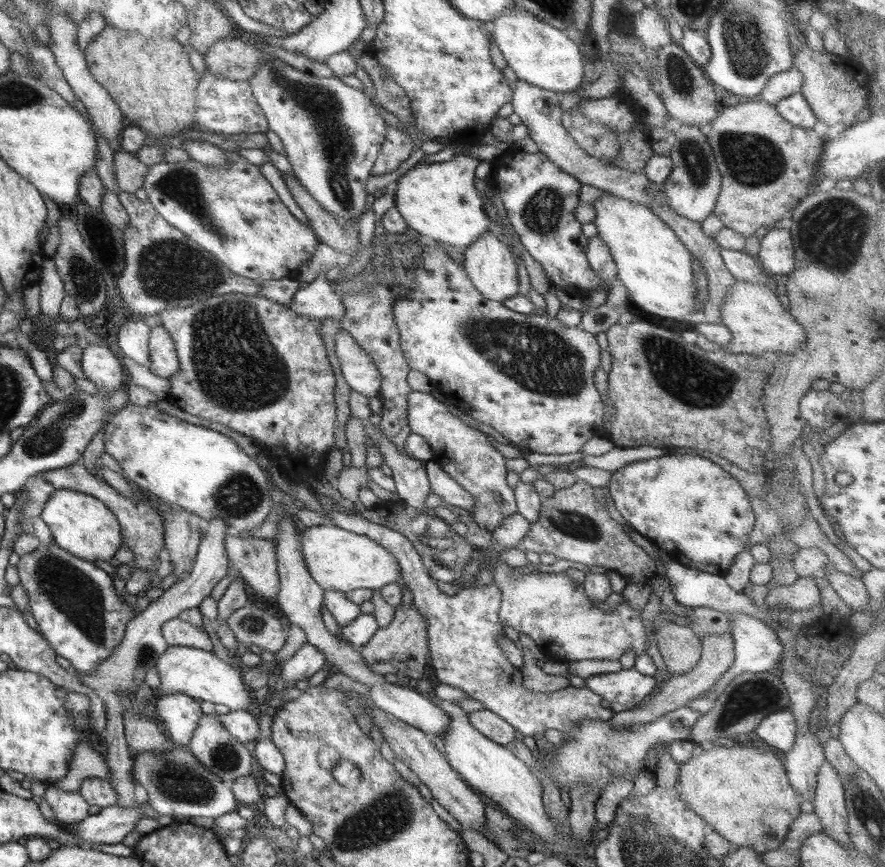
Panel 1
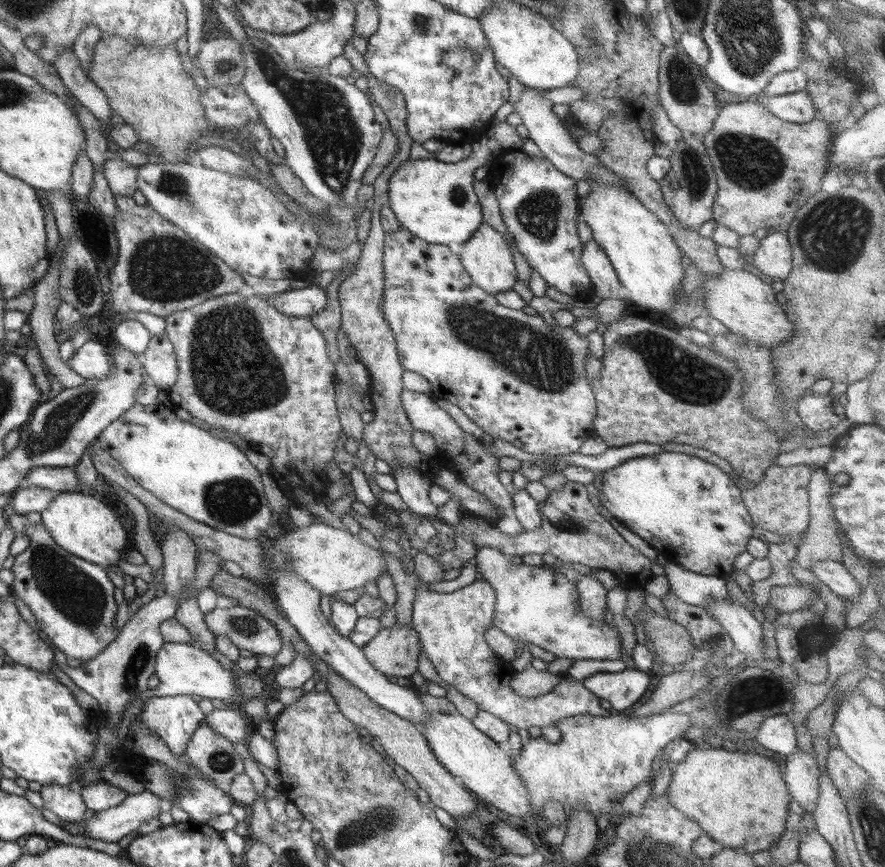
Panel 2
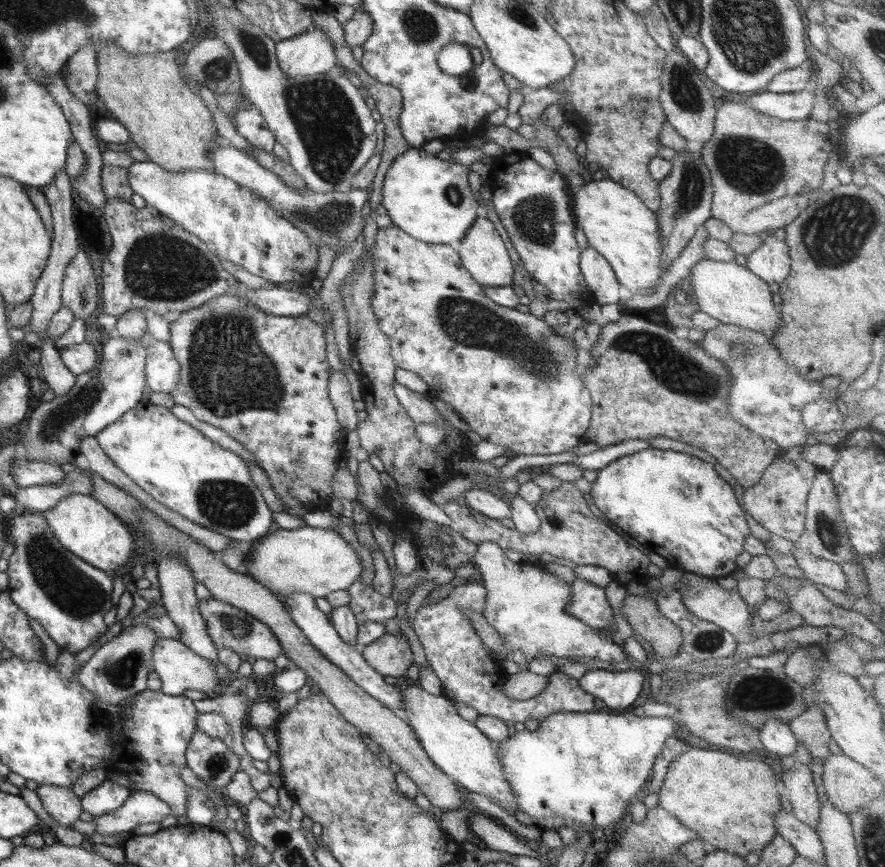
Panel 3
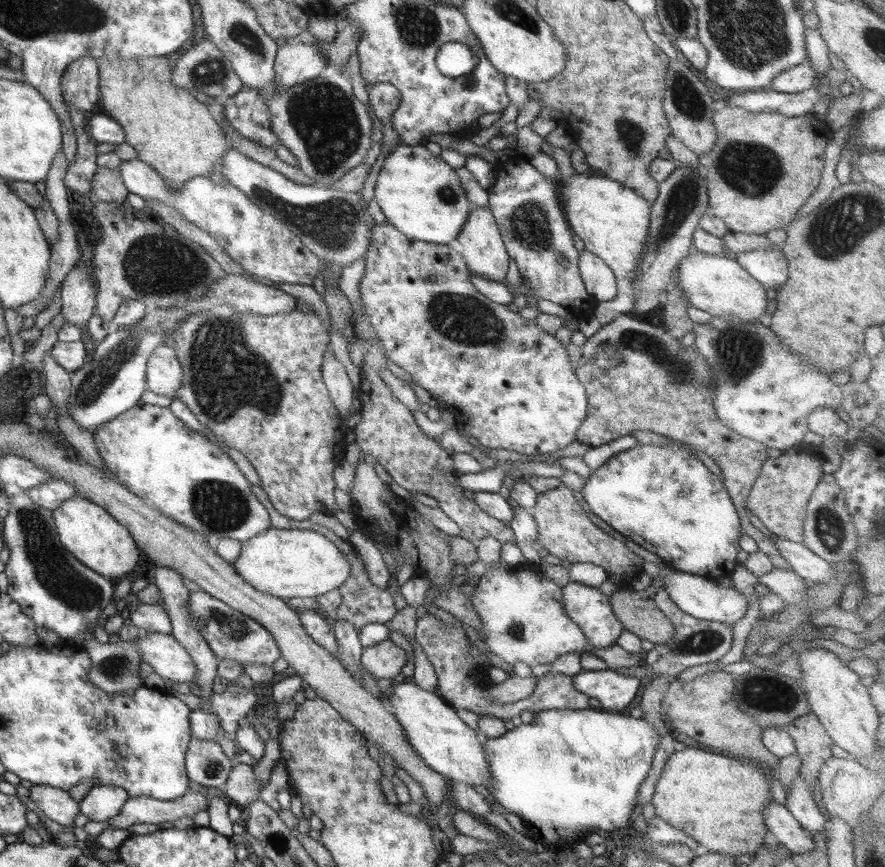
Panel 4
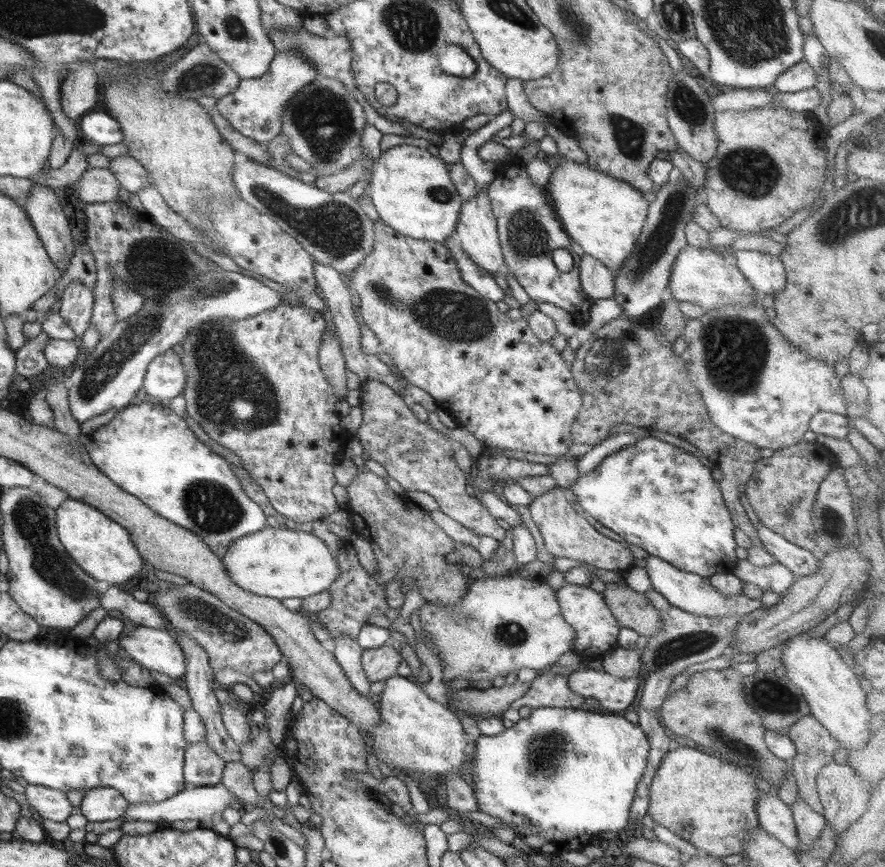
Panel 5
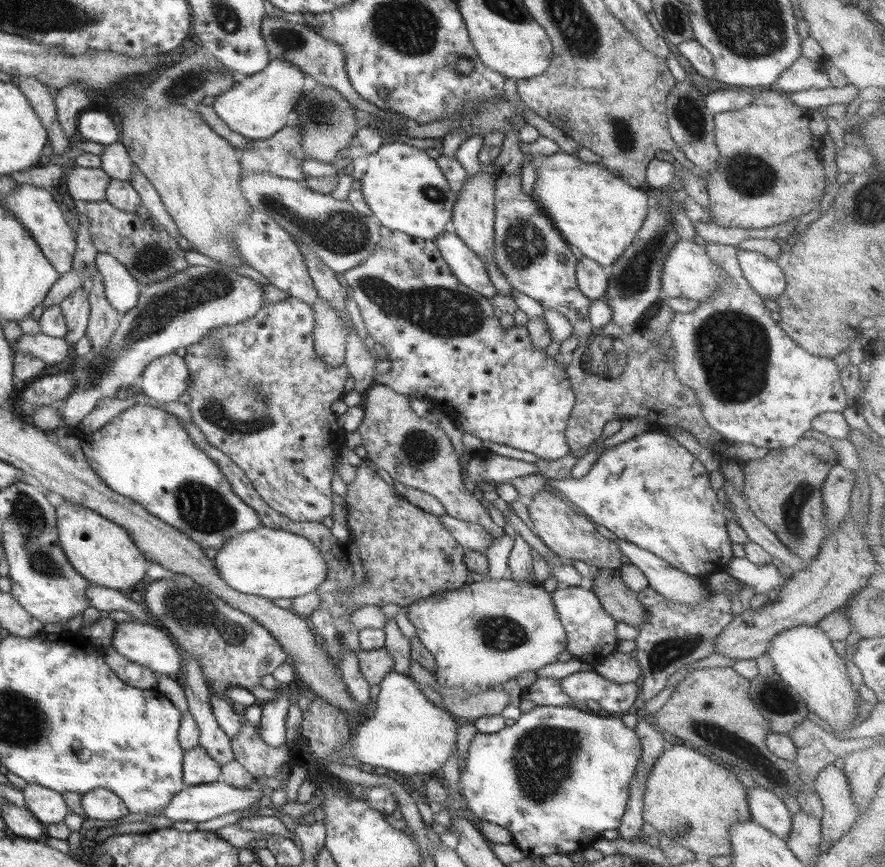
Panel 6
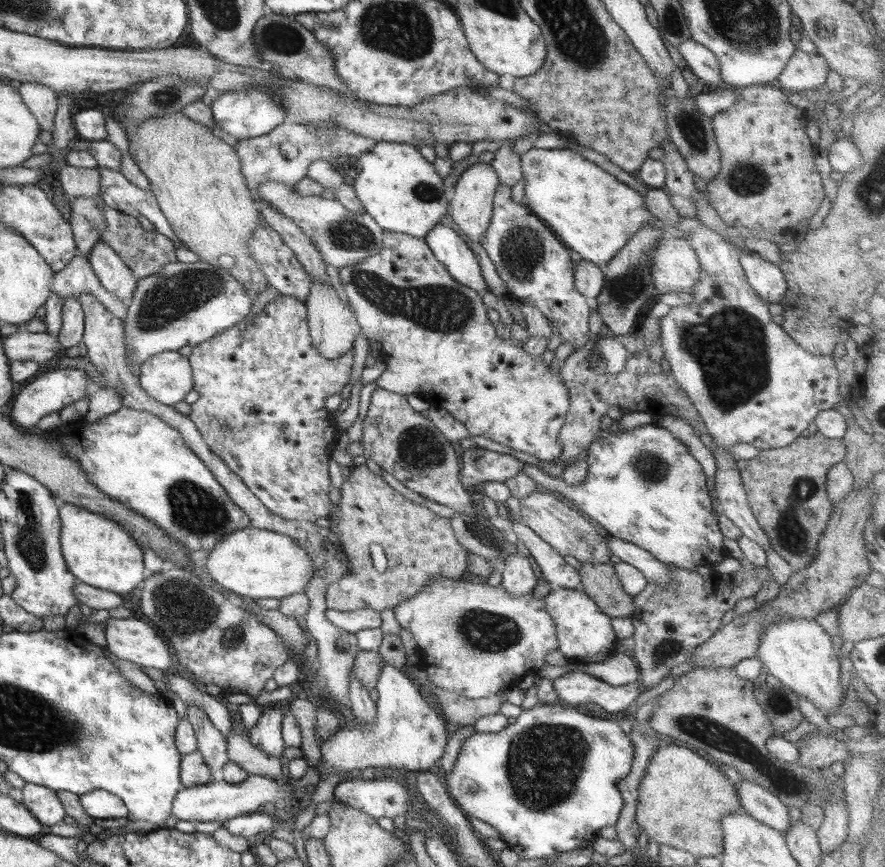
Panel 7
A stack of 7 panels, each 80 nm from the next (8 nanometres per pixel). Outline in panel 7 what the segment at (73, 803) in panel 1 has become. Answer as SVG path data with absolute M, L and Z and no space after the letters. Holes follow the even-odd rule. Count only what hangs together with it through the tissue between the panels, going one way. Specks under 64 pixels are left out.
M26 783L22 788L24 794L22 804L42 823L48 826L58 824L64 820L66 811L56 791Z

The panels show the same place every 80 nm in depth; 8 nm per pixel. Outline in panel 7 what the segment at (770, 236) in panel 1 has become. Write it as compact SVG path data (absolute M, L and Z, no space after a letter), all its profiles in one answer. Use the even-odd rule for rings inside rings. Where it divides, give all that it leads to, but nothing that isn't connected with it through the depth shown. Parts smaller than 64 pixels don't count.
M744 250L739 256L749 285L766 304L780 303L786 294L785 274L779 265L772 264L755 252Z

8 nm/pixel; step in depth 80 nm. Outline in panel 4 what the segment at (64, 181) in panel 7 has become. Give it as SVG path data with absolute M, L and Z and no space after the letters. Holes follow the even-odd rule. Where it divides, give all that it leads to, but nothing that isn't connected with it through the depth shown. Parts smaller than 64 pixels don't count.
M98 168L92 178L92 202L125 202L128 189L120 177L118 169Z

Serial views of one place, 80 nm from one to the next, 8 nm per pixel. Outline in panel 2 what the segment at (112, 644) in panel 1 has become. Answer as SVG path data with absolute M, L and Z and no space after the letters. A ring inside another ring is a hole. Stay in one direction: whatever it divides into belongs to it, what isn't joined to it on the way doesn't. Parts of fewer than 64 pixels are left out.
M42 521L26 523L23 534L28 536L29 546L14 558L11 567L14 580L9 584L11 594L18 596L30 608L36 617L40 633L55 648L60 658L69 656L82 662L80 666L84 666L84 663L102 654L110 646L110 642L116 640L115 636L118 636L119 630L114 625L117 612L117 604L114 600L115 586L106 575L104 567L62 548Z

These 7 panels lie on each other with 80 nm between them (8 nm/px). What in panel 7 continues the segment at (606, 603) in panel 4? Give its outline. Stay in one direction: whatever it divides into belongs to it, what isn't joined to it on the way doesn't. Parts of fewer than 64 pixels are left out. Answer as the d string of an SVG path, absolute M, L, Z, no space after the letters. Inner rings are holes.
M555 588L543 598L546 612L554 620L555 635L558 638L558 652L569 662L601 663L616 653L618 638L608 616L582 588Z

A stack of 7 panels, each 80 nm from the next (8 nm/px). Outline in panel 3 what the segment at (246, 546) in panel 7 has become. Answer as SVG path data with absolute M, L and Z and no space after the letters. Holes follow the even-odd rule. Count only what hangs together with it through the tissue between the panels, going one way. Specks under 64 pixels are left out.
M332 527L273 528L250 545L247 559L242 560L242 571L279 598L293 592L323 597L337 590L347 590L362 572L360 557Z

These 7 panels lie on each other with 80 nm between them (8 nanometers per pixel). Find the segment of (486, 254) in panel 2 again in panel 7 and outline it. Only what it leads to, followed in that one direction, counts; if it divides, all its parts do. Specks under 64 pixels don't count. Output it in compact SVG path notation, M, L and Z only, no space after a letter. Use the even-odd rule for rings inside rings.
M478 162L472 164L465 172L453 188L453 197L450 202L448 213L452 216L452 220L458 228L472 242L478 242L483 245L483 240L486 238L486 232L490 228L490 221L494 212L493 200L498 189L499 179L496 172L489 166L488 163Z

